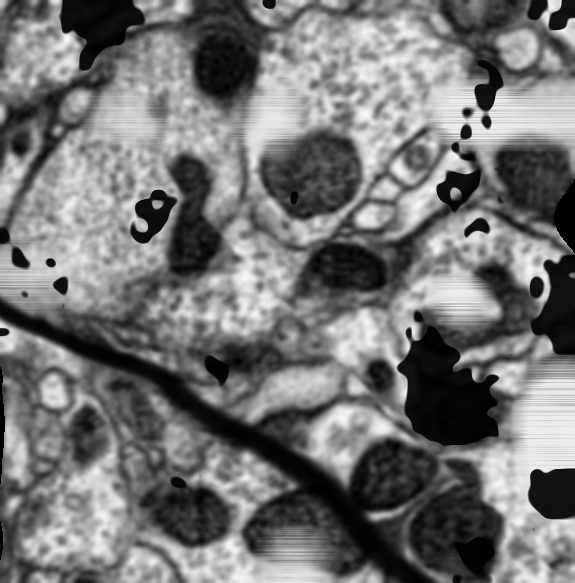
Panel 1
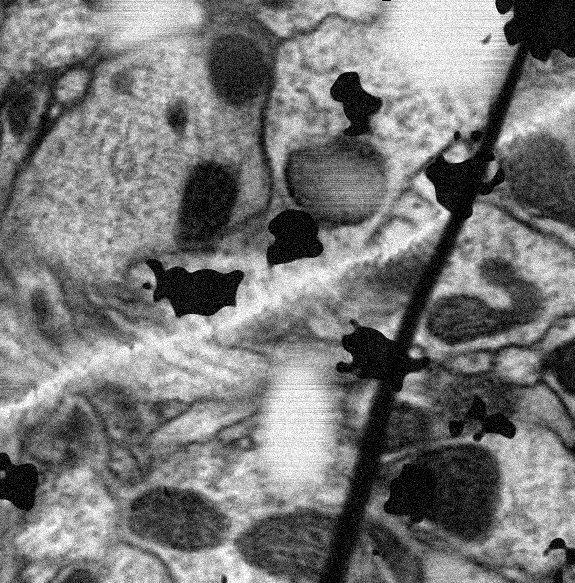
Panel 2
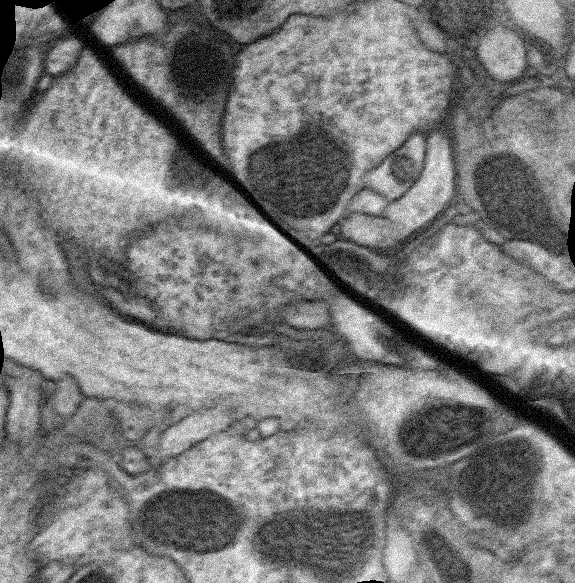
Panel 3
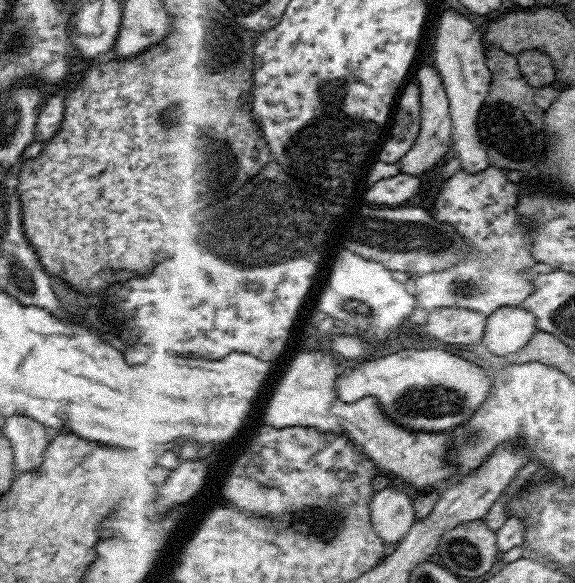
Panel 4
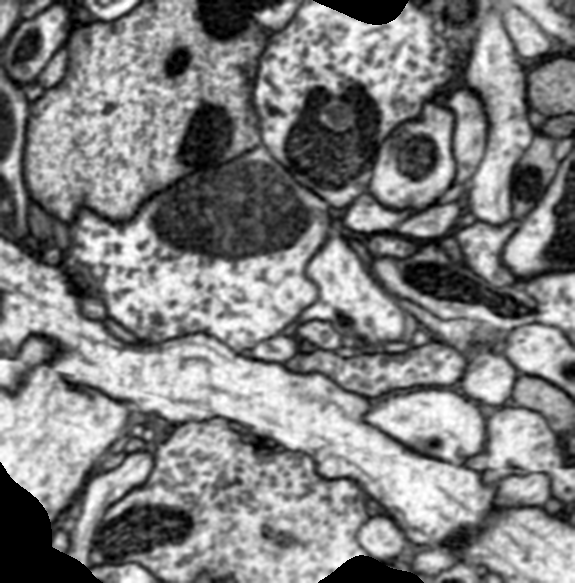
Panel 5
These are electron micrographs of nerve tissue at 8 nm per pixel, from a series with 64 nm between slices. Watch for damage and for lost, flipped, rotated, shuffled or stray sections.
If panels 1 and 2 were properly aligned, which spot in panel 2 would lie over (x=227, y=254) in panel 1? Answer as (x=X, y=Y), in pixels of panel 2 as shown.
(x=235, y=238)

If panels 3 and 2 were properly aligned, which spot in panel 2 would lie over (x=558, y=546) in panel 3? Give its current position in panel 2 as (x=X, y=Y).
(x=519, y=555)

